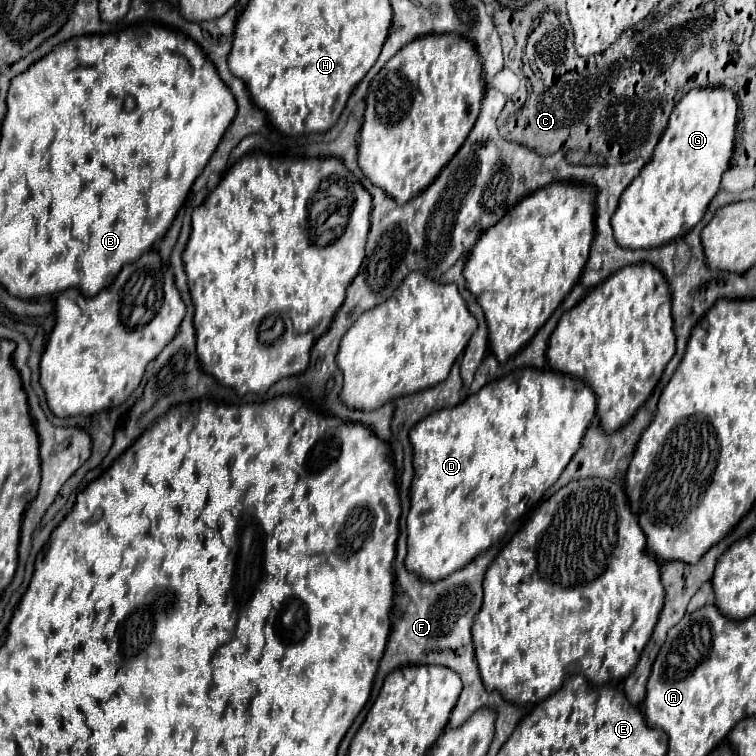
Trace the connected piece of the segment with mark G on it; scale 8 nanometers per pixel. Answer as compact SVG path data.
M724 87L714 89L692 89L688 91L680 103L674 107L670 115L670 123L658 141L652 159L644 165L640 177L636 177L620 197L620 205L612 217L614 239L622 249L652 249L666 245L678 237L690 233L700 219L704 217L706 207L716 197L720 189L720 179L724 171L730 167L734 155L734 139L736 139L736 121L738 121L738 105L734 93Z

